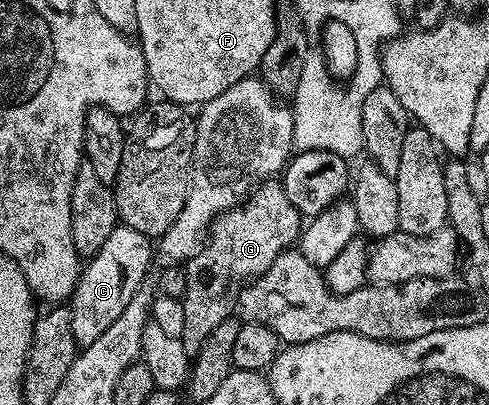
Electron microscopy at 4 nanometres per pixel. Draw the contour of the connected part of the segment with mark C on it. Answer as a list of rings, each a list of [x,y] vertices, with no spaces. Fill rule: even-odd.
[[[116,225],[113,233],[101,245],[99,252],[86,260],[79,273],[79,284],[69,300],[72,333],[79,349],[93,345],[117,317],[125,310],[125,305],[133,301],[139,286],[148,278],[147,266],[153,263],[153,243],[150,238],[137,229]]]

